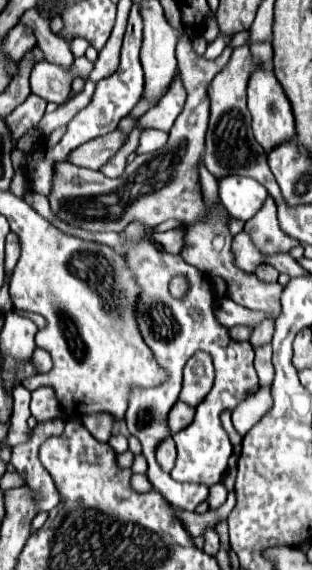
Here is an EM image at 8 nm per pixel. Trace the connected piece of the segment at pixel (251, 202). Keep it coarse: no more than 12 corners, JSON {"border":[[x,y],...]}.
{"border":[[218,178],[232,218],[246,222],[268,192],[254,178]]}

